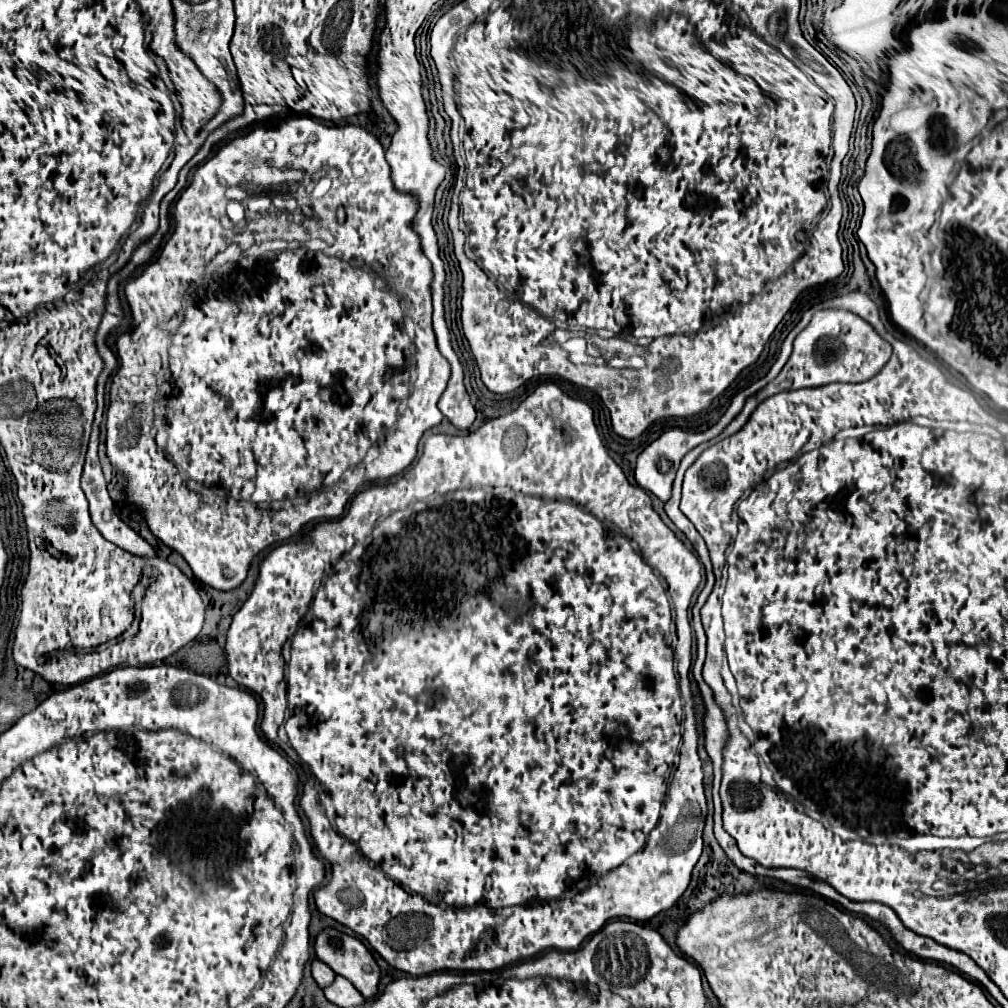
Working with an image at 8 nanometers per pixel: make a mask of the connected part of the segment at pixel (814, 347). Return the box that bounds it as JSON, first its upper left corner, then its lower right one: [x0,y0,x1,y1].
[665,309,891,585]

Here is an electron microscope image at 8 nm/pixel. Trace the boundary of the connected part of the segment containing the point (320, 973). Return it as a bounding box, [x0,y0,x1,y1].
[311,961,335,989]

